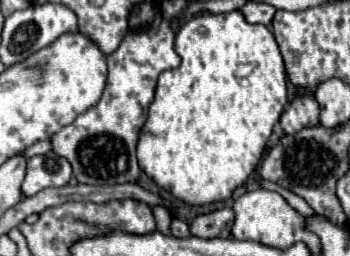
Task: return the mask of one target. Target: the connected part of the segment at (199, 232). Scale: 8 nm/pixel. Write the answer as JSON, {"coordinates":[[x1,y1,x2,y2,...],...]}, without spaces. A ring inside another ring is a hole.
{"coordinates":[[219,209,207,215,195,217,191,221,191,235,209,239,209,237,229,237,233,227,233,209]]}

